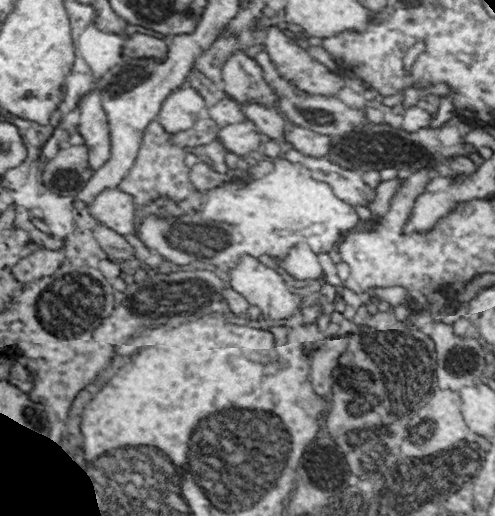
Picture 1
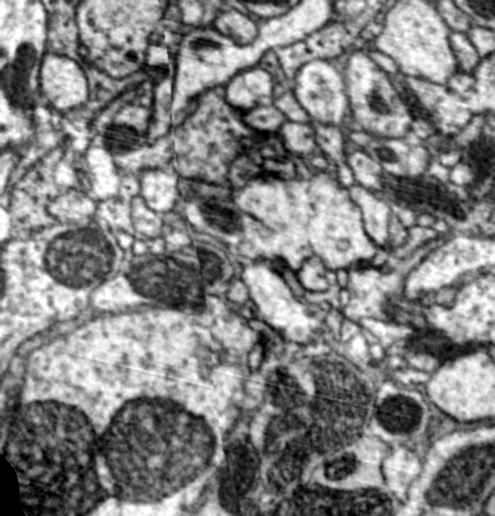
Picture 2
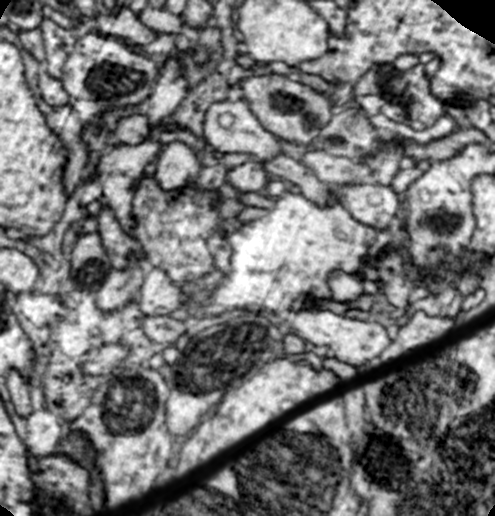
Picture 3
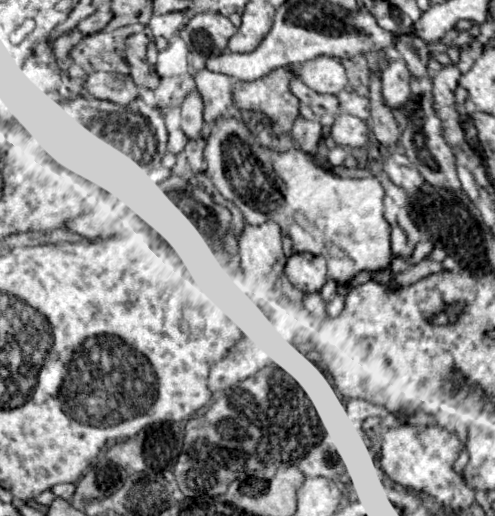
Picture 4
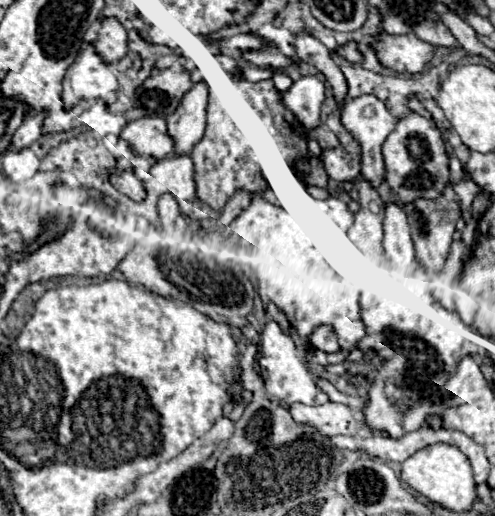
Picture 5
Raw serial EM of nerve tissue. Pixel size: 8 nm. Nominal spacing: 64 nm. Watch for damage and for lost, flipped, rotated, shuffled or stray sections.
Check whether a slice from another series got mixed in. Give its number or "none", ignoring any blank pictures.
none

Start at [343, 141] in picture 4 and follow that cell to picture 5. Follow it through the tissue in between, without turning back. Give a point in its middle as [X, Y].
[339, 165]

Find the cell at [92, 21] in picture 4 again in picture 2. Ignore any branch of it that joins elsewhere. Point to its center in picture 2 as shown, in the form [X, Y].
[6, 163]

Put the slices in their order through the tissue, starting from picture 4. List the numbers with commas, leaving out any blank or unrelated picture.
4, 1, 2, 3, 5

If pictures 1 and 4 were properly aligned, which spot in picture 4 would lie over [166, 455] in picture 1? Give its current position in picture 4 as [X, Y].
[49, 333]

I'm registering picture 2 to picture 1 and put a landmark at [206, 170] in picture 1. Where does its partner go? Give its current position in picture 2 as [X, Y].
[249, 155]

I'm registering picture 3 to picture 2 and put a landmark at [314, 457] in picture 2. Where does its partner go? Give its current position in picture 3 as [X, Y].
[437, 398]

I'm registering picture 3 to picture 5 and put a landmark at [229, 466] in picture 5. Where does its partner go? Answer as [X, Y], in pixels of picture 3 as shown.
[385, 416]

